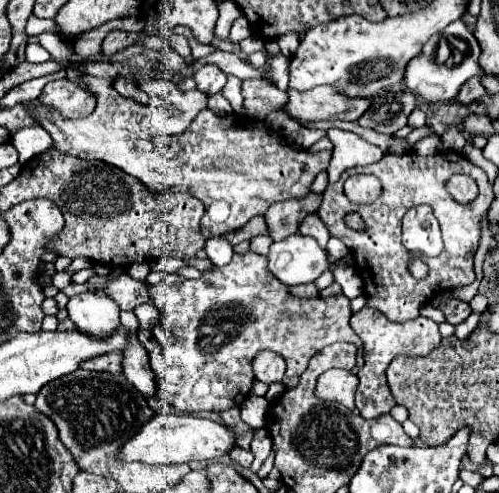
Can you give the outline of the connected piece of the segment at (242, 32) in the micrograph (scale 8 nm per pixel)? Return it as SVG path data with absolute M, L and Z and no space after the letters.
M240 16L240 18L234 22L232 30L230 30L230 40L232 40L232 42L240 42L240 40L252 36L252 34L254 34L254 30L252 30L250 22L248 22L244 16Z

